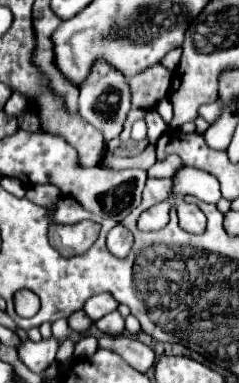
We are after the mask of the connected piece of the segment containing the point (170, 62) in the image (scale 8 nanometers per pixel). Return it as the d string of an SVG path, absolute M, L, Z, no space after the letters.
M177 47L177 49L171 49L163 59L161 59L161 65L163 67L167 67L169 71L173 71L175 67L177 67L177 63L179 63L179 57L181 57L181 47Z

